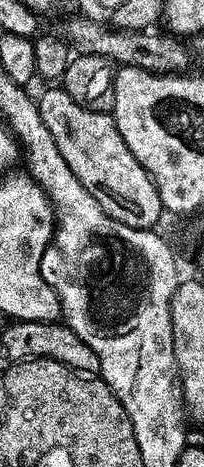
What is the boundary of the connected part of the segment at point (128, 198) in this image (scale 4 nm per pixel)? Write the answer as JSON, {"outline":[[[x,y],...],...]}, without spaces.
{"outline":[[[63,89],[45,92],[38,96],[37,102],[49,133],[57,141],[57,149],[61,149],[61,157],[69,161],[69,169],[73,169],[77,181],[93,193],[97,205],[101,205],[113,221],[121,221],[121,225],[129,225],[129,229],[156,230],[160,226],[159,218],[165,215],[161,193],[141,161],[129,151],[114,118],[79,105]]]}

